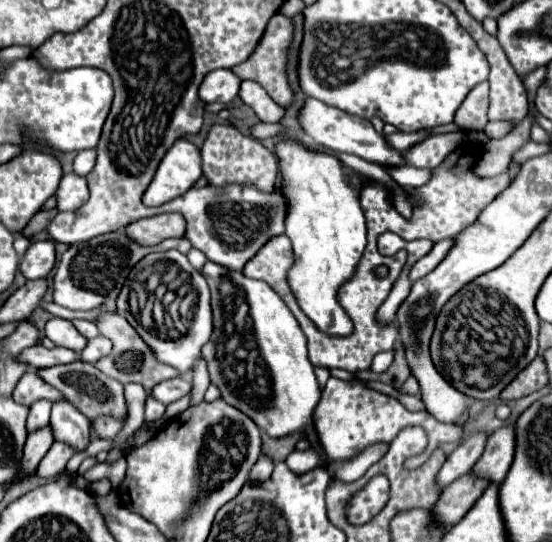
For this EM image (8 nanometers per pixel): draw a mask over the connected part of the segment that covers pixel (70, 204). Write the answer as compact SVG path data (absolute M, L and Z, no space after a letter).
M76 173L64 175L56 195L58 195L58 209L60 211L80 209L88 201L88 197L90 197L86 177L80 177Z

